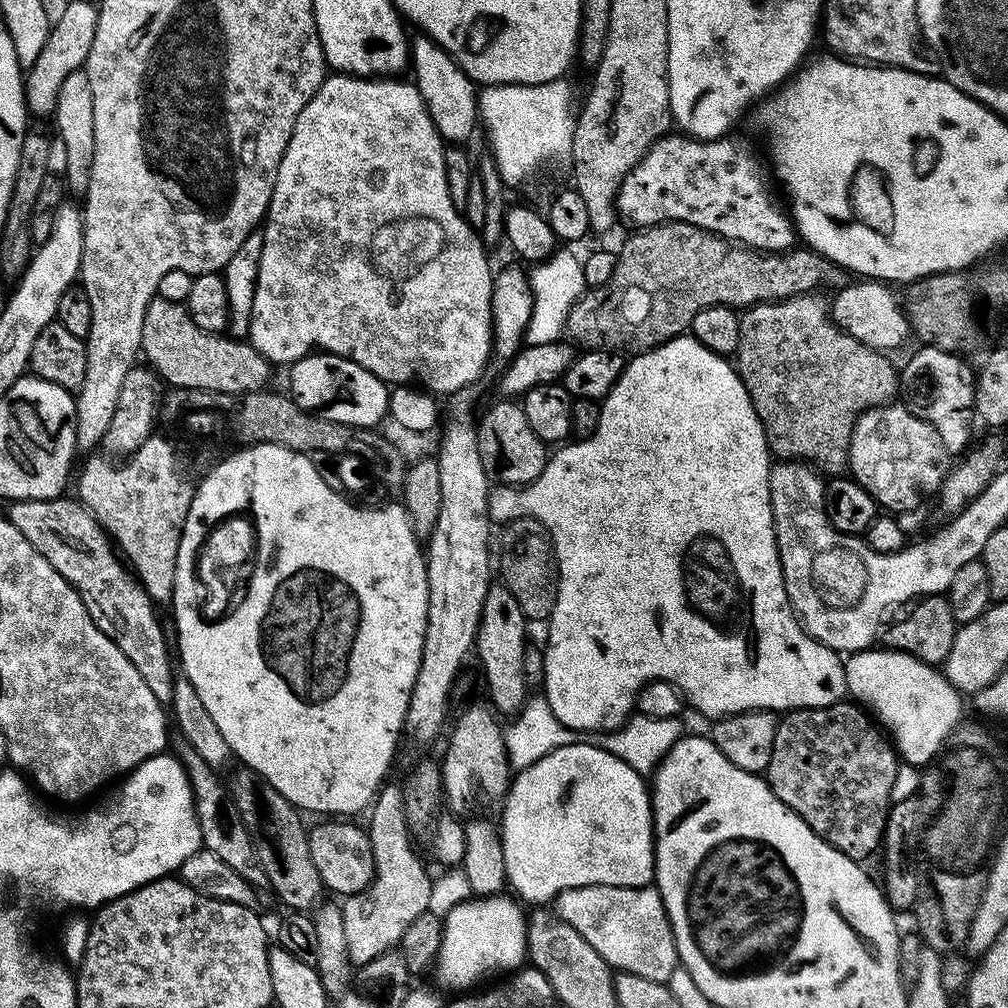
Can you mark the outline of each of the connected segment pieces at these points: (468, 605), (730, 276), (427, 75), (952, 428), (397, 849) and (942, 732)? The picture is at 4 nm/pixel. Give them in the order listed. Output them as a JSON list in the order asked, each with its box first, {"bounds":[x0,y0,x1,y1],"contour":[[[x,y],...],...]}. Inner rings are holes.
[{"bounds":[404,420,494,748],"contour":[[[452,420],[444,428],[444,437],[440,440],[440,453],[435,457],[438,462],[438,474],[442,482],[442,506],[438,510],[438,522],[434,522],[434,530],[426,538],[426,586],[428,587],[428,605],[426,606],[426,634],[422,642],[422,662],[418,666],[418,678],[414,682],[414,690],[410,694],[410,702],[406,710],[404,719],[404,731],[406,740],[416,748],[428,748],[436,740],[436,735],[440,732],[440,727],[444,724],[444,719],[448,716],[448,695],[452,692],[452,683],[456,680],[456,675],[460,672],[460,667],[464,664],[464,659],[470,656],[476,643],[476,631],[480,625],[482,616],[482,602],[486,602],[486,594],[494,580],[494,564],[488,561],[488,494],[490,491],[490,481],[486,470],[482,470],[482,454],[478,454],[478,438],[476,437],[476,424],[468,420]]]},{"bounds":[566,220,850,354],"contour":[[[667,220],[664,224],[653,224],[651,228],[641,228],[631,233],[633,236],[625,242],[616,252],[616,265],[614,274],[610,274],[610,282],[606,282],[597,288],[588,288],[584,295],[577,300],[575,306],[568,311],[568,323],[566,325],[566,336],[569,341],[575,342],[581,349],[591,350],[593,348],[605,348],[611,352],[621,354],[639,354],[647,352],[649,348],[657,348],[660,344],[665,344],[667,340],[675,340],[677,336],[683,336],[689,331],[694,322],[694,314],[698,310],[706,310],[710,306],[725,304],[728,308],[743,310],[752,307],[754,304],[765,304],[771,300],[785,300],[791,296],[806,296],[815,293],[817,290],[839,290],[849,283],[850,276],[845,269],[832,260],[827,260],[824,256],[818,255],[807,246],[793,246],[786,252],[758,252],[755,248],[745,248],[743,244],[737,244],[734,240],[727,240],[721,236],[716,236],[713,232],[702,230],[693,224],[687,224],[681,220]]]},{"bounds":[410,34,480,146],"contour":[[[423,34],[410,40],[410,73],[422,102],[430,114],[430,122],[442,139],[452,146],[467,145],[467,140],[476,132],[480,120],[478,88],[473,80],[458,66],[458,62],[438,42]]]},{"bounds":[899,346,976,453],"contour":[[[920,346],[917,349],[917,352],[905,362],[904,368],[902,364],[899,369],[899,399],[904,407],[910,410],[910,414],[922,418],[922,422],[930,422],[930,426],[938,430],[938,438],[942,438],[948,453],[963,453],[969,447],[972,420],[974,424],[976,385],[973,369],[968,369],[963,355],[947,352],[935,346]]]},{"bounds":[342,783,433,966],"contour":[[[385,783],[370,805],[372,817],[366,823],[370,838],[375,874],[371,882],[342,904],[342,927],[346,929],[348,959],[359,966],[378,958],[383,952],[395,949],[406,926],[428,911],[433,877],[428,877],[422,861],[412,849],[413,837],[408,834],[404,790],[399,783]]]},{"bounds":[844,646,961,765],"contour":[[[883,646],[853,652],[844,660],[844,673],[847,695],[871,713],[875,723],[890,737],[905,765],[927,765],[961,723],[961,693],[948,683],[939,667],[909,652],[893,652]]]}]

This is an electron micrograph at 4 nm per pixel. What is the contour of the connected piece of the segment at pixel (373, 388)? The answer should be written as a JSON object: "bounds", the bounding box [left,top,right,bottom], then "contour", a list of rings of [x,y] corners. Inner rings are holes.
{"bounds":[288,350,390,429],"contour":[[[323,350],[313,351],[295,361],[288,372],[290,397],[308,413],[316,413],[330,422],[349,424],[360,429],[375,429],[376,423],[390,412],[390,388],[370,370],[345,356],[333,356]]]}

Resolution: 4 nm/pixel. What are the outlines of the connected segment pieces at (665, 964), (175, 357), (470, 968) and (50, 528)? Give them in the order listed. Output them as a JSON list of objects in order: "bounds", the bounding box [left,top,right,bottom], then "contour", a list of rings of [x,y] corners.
[{"bounds":[554,886,678,983],"contour":[[[582,886],[565,888],[554,901],[554,911],[566,921],[616,972],[638,974],[665,983],[678,967],[676,943],[660,892],[656,887]]]},{"bounds":[141,296,271,395],"contour":[[[159,296],[148,303],[146,316],[142,324],[141,353],[157,375],[171,387],[186,389],[204,389],[207,392],[230,393],[240,395],[246,392],[258,392],[267,387],[270,378],[271,363],[253,345],[246,340],[217,333],[204,332],[189,316],[187,305],[181,301],[162,299]]]},{"bounds":[434,894,528,990],"contour":[[[497,894],[469,898],[443,917],[442,944],[434,965],[434,973],[442,985],[466,990],[479,985],[484,976],[490,976],[496,971],[512,972],[525,963],[528,947],[527,917],[522,912],[523,907],[513,897],[510,899],[507,896]]]},{"bounds":[6,494,174,706],"contour":[[[61,494],[53,500],[13,500],[7,505],[6,519],[20,531],[26,542],[30,542],[30,546],[34,546],[34,550],[38,550],[38,554],[42,554],[42,558],[46,558],[46,562],[50,562],[50,566],[54,566],[54,570],[58,570],[58,574],[62,574],[62,578],[66,578],[69,586],[82,598],[94,626],[98,626],[98,630],[109,636],[118,650],[122,650],[122,654],[126,654],[126,658],[134,662],[138,674],[142,674],[142,682],[150,686],[154,698],[158,698],[165,706],[171,705],[174,652],[164,637],[165,625],[160,624],[160,616],[156,613],[157,605],[148,597],[132,569],[118,555],[100,523],[88,513],[79,499],[67,500],[66,497],[67,495]]]}]

